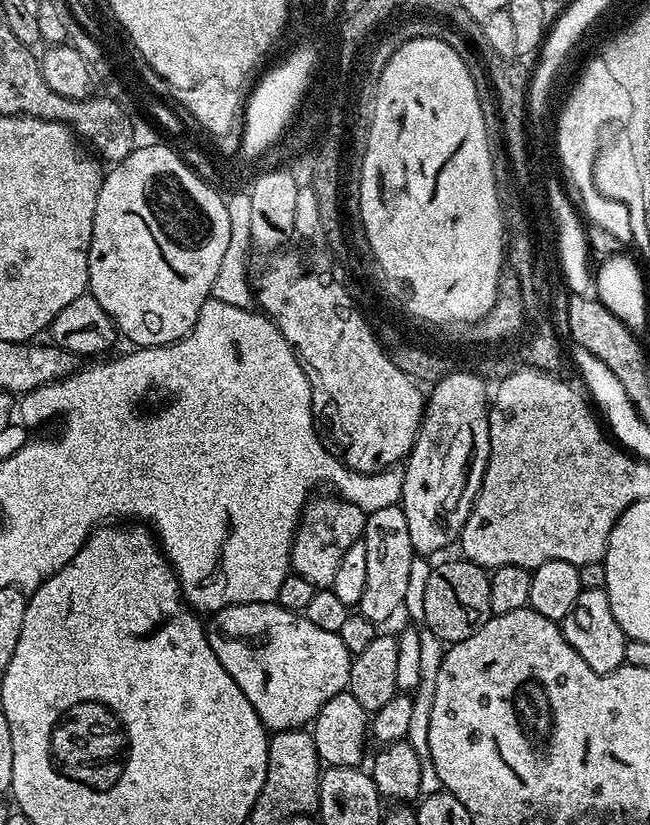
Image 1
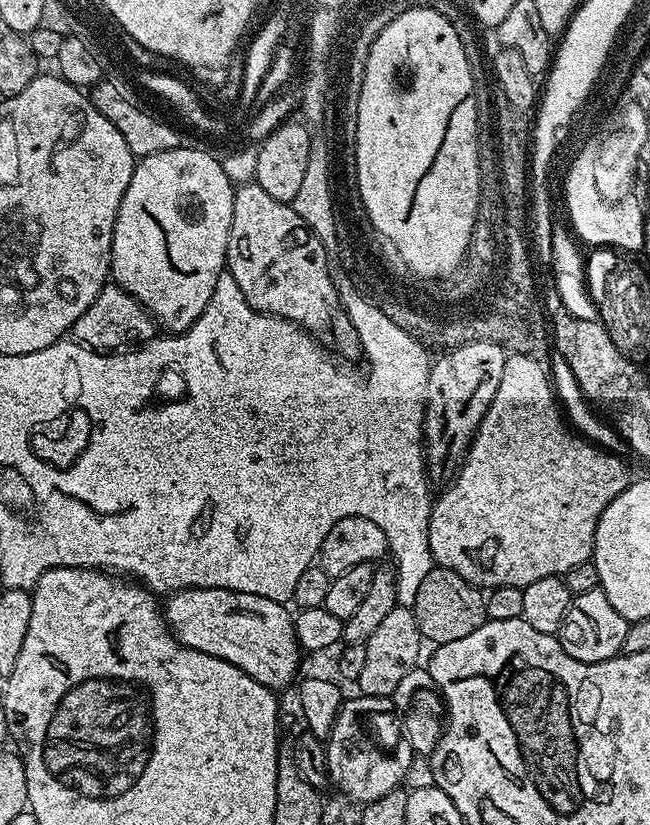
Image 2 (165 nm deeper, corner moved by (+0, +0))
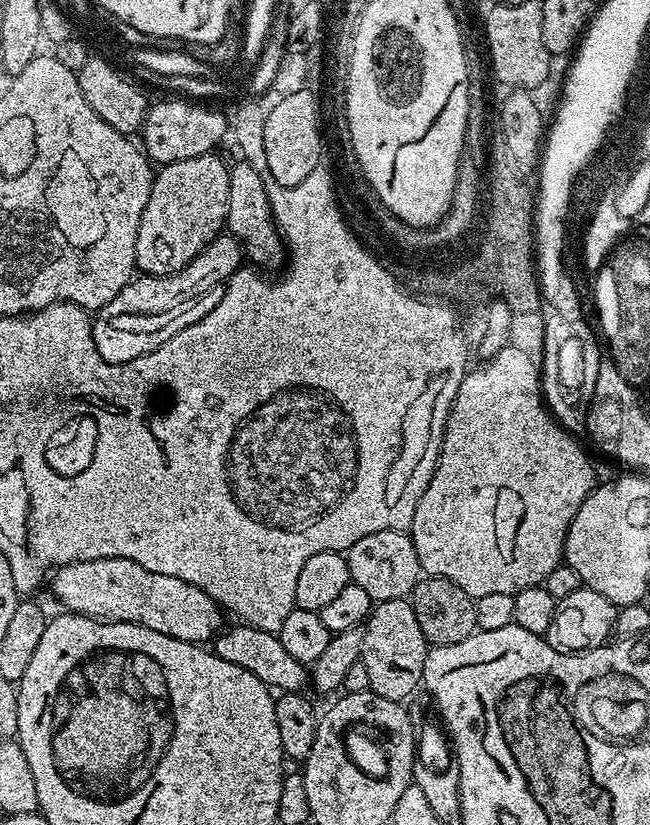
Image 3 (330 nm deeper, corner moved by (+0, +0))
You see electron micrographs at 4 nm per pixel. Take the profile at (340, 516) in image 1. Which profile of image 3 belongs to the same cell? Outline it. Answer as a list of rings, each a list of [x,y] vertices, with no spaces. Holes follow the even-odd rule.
[[[378,530],[374,534],[366,534],[366,538],[358,538],[358,542],[348,548],[346,555],[351,583],[362,586],[374,602],[411,597],[422,579],[418,554],[408,532]]]

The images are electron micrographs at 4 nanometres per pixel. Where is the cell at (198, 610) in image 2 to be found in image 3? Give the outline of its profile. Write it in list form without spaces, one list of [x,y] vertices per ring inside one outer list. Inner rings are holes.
[[[98,558],[62,564],[51,573],[50,584],[51,580],[52,592],[61,604],[61,609],[77,612],[95,620],[141,624],[146,626],[146,630],[158,630],[158,634],[178,638],[182,642],[203,645],[211,641],[226,624],[225,613],[216,600],[210,598],[210,594],[206,594],[206,590],[190,582],[182,582],[182,578],[170,578],[170,574],[154,574],[154,570],[146,570],[146,566],[138,566],[138,562],[130,562],[126,558]]]

